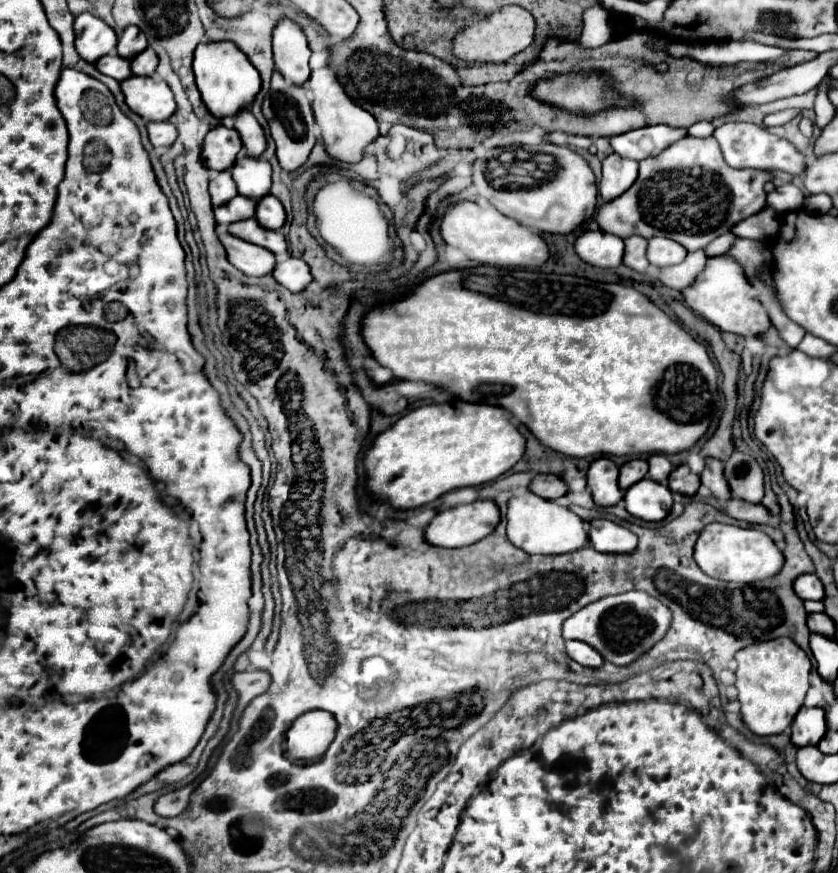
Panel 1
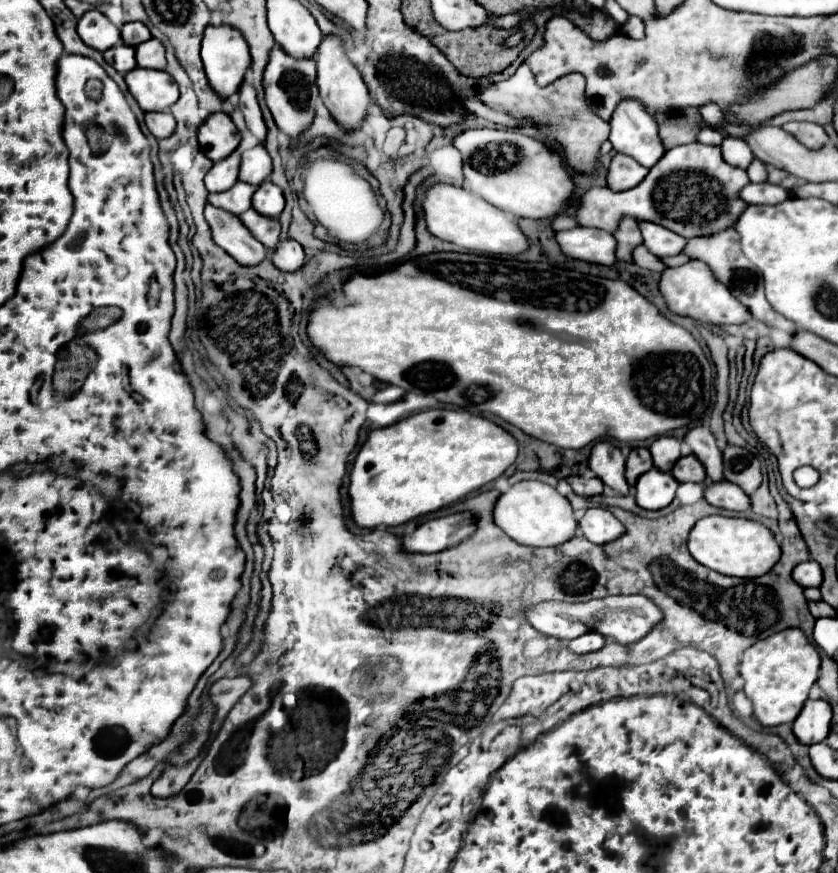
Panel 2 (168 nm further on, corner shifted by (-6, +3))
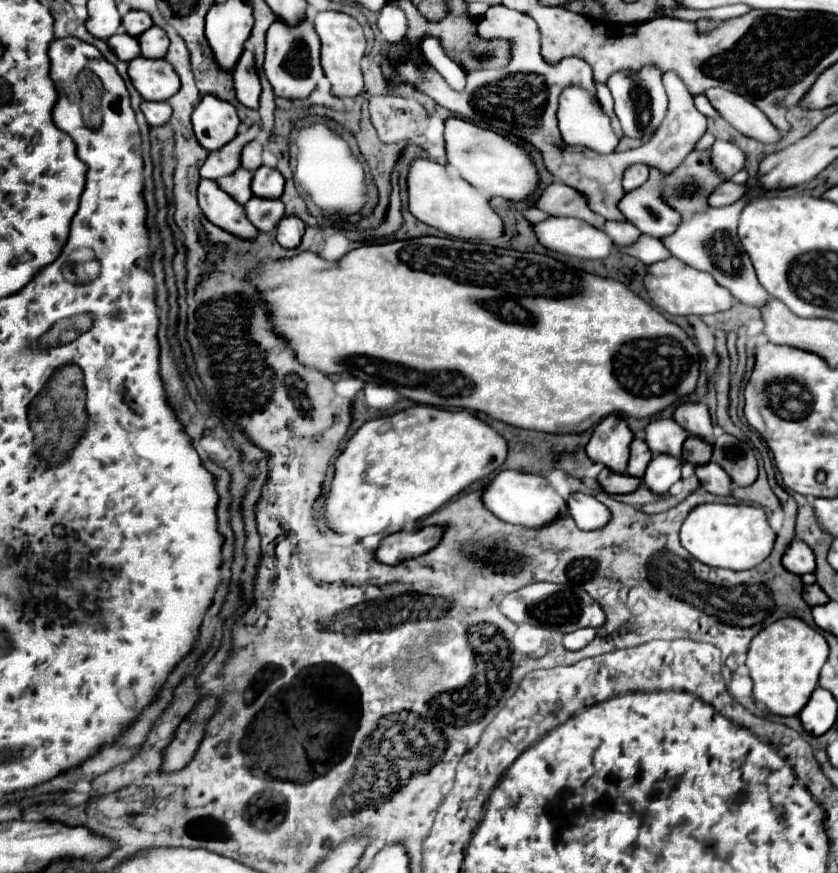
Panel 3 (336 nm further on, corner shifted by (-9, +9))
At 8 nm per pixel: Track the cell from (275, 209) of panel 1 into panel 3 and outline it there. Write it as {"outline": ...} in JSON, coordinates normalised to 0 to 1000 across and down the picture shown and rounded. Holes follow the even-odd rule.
{"outline":[[[310,190],[303,197],[301,206],[301,220],[308,227],[334,227],[339,220],[339,204],[332,195]]]}

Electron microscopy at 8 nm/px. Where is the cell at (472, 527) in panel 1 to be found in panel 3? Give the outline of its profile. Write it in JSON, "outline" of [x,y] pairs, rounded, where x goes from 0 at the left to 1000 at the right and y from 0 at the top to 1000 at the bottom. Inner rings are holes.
{"outline":[[[506,603],[492,609],[473,609],[456,619],[449,630],[449,641],[456,646],[475,646],[508,635],[527,619],[527,603]]]}

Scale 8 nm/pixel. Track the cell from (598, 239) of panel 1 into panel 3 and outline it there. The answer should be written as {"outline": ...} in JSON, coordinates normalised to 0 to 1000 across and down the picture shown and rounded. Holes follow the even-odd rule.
{"outline":[[[659,247],[644,257],[637,257],[637,263],[644,279],[654,286],[687,296],[726,296],[733,286],[733,277],[721,263],[709,261],[690,250]]]}

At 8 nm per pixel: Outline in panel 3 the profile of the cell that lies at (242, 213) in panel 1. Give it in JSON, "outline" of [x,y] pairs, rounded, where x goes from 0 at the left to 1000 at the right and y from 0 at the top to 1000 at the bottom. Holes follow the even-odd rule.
{"outline":[[[291,192],[282,195],[279,199],[274,199],[270,204],[260,204],[260,213],[270,222],[274,222],[284,234],[294,234],[301,227],[298,211],[301,211],[301,197],[291,195]]]}

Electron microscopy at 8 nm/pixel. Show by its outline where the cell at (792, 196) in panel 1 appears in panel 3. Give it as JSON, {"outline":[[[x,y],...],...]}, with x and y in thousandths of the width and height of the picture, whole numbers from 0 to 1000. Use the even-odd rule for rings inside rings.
{"outline":[[[869,206],[862,213],[857,213],[857,218],[852,218],[852,222],[847,225],[847,236],[869,236],[883,229],[893,220],[893,215],[893,211],[878,211]]]}

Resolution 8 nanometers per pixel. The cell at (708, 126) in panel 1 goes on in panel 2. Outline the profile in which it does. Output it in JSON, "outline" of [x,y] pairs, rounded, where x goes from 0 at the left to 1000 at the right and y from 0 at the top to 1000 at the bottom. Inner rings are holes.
{"outline":[[[839,147],[834,151],[834,163],[839,165],[848,165],[848,167],[858,167],[863,160],[863,153],[858,149],[851,149],[851,147]]]}

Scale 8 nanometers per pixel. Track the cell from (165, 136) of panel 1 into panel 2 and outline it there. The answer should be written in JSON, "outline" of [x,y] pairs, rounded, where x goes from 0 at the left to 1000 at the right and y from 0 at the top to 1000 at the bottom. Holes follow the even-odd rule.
{"outline":[[[175,128],[173,142],[185,158],[199,158],[209,149],[209,135],[202,128]]]}

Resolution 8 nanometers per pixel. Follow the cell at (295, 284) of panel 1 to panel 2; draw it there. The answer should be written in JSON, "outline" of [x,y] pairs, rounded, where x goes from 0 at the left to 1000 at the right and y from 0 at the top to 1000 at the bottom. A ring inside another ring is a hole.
{"outline":[[[342,273],[342,275],[335,275],[331,279],[331,286],[326,289],[323,298],[331,307],[335,307],[340,312],[350,312],[364,302],[364,289],[354,275]]]}

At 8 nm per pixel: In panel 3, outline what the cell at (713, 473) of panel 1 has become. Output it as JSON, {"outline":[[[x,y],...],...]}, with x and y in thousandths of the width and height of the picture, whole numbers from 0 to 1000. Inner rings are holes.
{"outline":[[[814,463],[804,472],[804,481],[821,493],[826,499],[852,509],[852,495],[850,495],[850,481],[842,463]]]}

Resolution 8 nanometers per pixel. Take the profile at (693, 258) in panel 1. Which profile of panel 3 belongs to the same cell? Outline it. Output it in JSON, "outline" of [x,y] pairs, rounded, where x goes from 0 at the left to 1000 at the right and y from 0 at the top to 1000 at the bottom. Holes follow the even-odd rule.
{"outline":[[[723,254],[721,266],[730,273],[735,282],[754,282],[766,270],[766,266],[752,254]]]}

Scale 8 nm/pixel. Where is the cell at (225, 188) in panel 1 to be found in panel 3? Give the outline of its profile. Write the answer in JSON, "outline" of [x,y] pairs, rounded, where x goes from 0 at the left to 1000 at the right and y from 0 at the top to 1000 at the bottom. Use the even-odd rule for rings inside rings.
{"outline":[[[301,144],[294,153],[284,153],[277,163],[272,163],[267,170],[263,170],[260,174],[251,174],[248,183],[243,186],[243,190],[239,192],[239,202],[246,206],[260,206],[265,202],[274,202],[279,199],[279,195],[286,192],[286,176],[289,170],[303,160],[308,156],[310,147]]]}

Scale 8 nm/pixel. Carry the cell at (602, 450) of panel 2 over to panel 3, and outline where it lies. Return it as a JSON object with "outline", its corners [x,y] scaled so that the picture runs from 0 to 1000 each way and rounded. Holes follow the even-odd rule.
{"outline":[[[728,477],[721,479],[706,495],[706,502],[699,511],[699,518],[706,529],[721,532],[735,543],[745,543],[752,522],[754,495],[745,479]]]}

